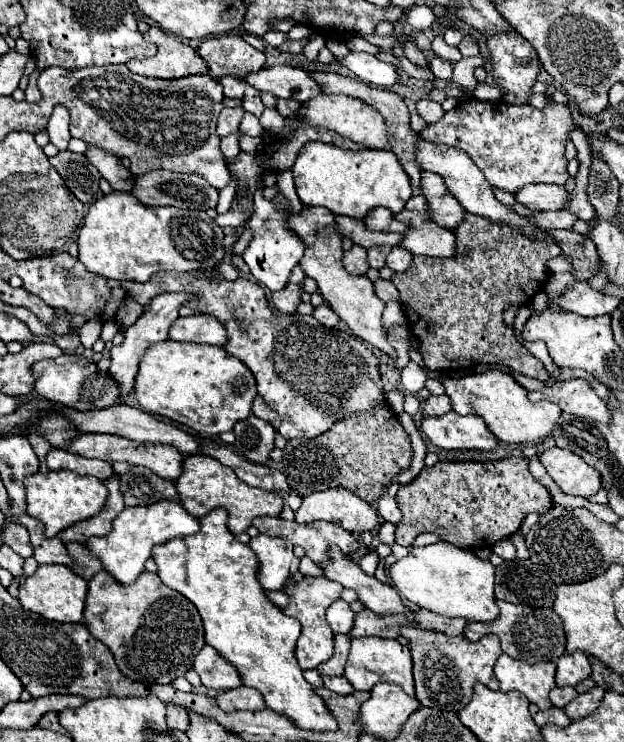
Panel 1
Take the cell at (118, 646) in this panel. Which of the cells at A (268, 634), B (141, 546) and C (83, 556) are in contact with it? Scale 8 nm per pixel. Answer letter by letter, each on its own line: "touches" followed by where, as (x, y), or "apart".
A: touches (189, 600)
B: touches (118, 580)
C: touches (95, 573)

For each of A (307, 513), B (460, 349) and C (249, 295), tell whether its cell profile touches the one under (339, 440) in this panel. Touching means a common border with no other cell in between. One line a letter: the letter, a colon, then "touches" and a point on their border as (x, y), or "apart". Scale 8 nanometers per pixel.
A: touches (343, 488)
B: apart
C: touches (337, 421)

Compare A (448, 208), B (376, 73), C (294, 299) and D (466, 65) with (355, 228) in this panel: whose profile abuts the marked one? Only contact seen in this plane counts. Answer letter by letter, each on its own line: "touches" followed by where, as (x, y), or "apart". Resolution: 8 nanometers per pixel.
A: apart
B: apart
C: apart
D: apart

